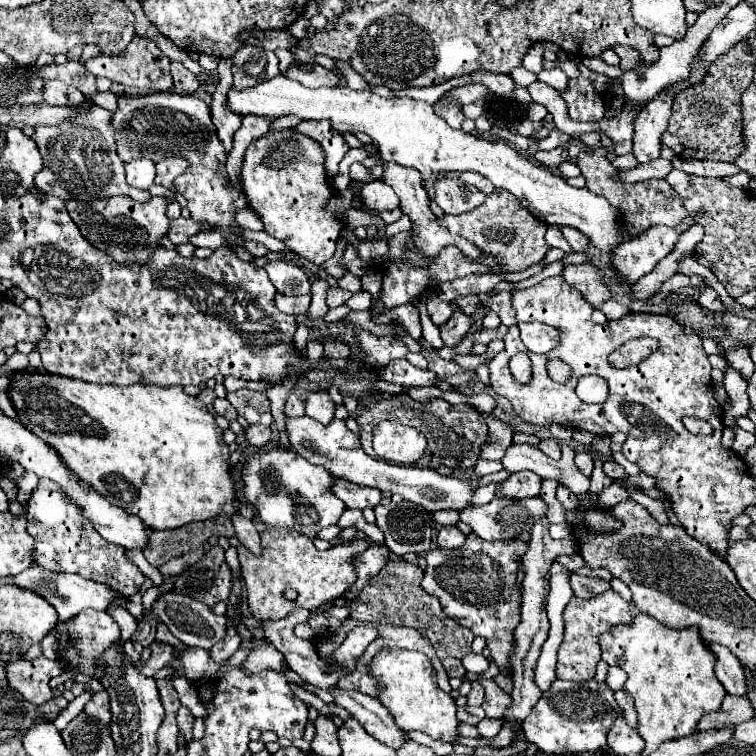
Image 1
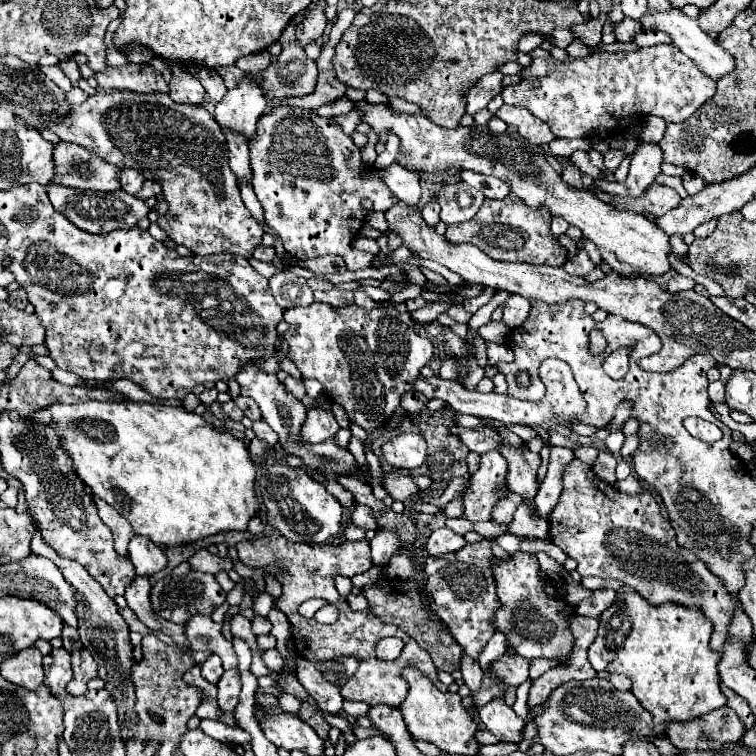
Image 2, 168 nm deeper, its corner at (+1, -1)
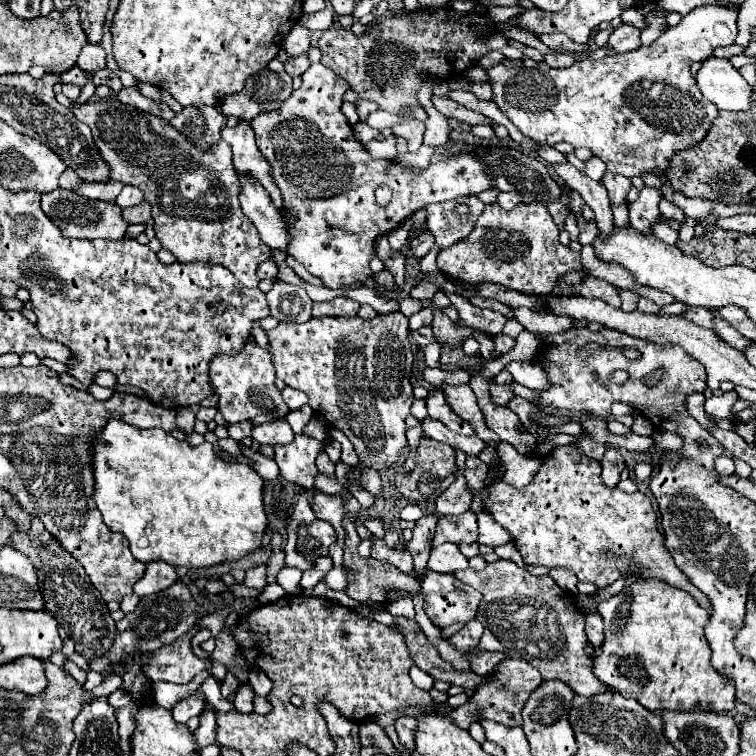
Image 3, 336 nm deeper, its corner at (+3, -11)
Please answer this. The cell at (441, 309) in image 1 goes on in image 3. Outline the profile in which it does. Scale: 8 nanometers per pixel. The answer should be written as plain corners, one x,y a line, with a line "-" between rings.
446,294
451,304
458,310
459,319
467,326
474,328
484,334
499,334
506,318
499,312
493,310
482,310
472,305
469,300
460,294

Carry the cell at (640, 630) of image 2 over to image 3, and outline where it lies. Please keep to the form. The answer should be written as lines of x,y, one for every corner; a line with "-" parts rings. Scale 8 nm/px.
638,580
626,586
618,596
598,604
598,612
604,620
604,644
600,654
594,656
594,676
616,690
622,696
638,700
650,712
696,712
706,710
722,714
734,708
732,684
720,676
710,664
710,648
704,636
704,628
710,620
710,612
700,608
692,596
676,590
660,580

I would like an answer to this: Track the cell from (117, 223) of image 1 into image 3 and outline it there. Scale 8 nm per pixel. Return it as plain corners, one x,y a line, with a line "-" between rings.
56,188
54,192
48,192
48,194
42,196
42,210
50,216
50,220
62,230
62,234
66,238
120,240
130,226
122,216
122,208
116,206
116,202
90,200
90,198
84,198
76,192
62,190
62,188

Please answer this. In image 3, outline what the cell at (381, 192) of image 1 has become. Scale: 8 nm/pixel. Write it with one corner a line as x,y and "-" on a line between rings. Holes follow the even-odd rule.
316,62
302,74
302,86
292,92
292,96
272,112
262,112
252,120
252,128
256,134
256,144
262,156
270,164
270,176
278,190
282,192
282,206
284,212
290,216
286,222
288,228
288,248
286,254
294,256
310,274
320,278
320,246
332,246
324,258
324,274
334,284
352,284
356,280
368,280
370,276
370,258
374,252
374,238
380,234
388,234
404,222
406,216
420,210
424,204
430,202
446,202
456,196
478,194
482,190
492,188
492,180
480,160
470,154
462,152
460,156
430,164
424,172
412,176
400,164
390,160
374,160
366,152
366,148
354,138
350,124
346,122
344,114
340,112
342,96
348,90
348,82
336,76
330,68
-
388,184
392,188
392,200
386,206
380,206
374,198
374,190
378,186

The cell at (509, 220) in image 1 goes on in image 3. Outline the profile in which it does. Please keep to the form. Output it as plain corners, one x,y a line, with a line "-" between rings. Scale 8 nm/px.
486,204
476,228
460,242
444,248
438,252
438,270
452,276
454,280
462,280
466,284
480,284
480,282
494,282
506,288
524,292
524,294
550,294
560,276
568,270
580,270
580,252
560,244
558,228
552,222
544,204
518,204
512,210
502,210
498,204

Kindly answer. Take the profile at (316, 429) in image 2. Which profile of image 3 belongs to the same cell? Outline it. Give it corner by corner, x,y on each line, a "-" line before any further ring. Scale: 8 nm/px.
304,432
296,434
290,444
276,444
274,460
280,468
280,476
288,482
314,490
314,480
318,474
316,456
324,450
324,446
326,442
320,442

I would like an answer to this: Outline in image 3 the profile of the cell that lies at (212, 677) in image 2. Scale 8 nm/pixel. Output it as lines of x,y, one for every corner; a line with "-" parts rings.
198,694
198,696
188,696
188,698
180,700
172,708
172,714
176,716
176,722
186,724
192,716
200,716
204,708
206,708
206,696
204,694

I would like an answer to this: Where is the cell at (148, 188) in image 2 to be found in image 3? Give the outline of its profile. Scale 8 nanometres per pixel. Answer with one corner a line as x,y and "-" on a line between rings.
144,200
132,208
124,208
124,220
128,220
130,224
136,224
136,222
148,222
152,216
152,206

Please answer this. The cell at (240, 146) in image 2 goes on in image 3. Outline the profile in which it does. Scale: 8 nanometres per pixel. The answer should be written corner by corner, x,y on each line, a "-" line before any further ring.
238,174
240,178
240,206
242,212
252,220
256,230
260,232
260,238
264,244
270,248
286,248
288,234
286,234
286,224
280,218
280,212
272,204
270,194
266,192
264,186
260,186
258,180
252,180
252,176

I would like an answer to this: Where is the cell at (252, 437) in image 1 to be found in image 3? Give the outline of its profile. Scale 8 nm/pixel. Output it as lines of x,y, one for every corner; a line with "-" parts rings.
274,420
268,424
260,424
252,430
252,438
258,444
288,444
292,440
294,432
286,420

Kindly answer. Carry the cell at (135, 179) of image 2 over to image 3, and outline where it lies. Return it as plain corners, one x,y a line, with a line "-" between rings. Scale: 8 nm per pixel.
124,186
122,192
120,192
118,198
116,198
116,204
118,204
120,208
128,208
128,206
140,204
142,200
144,200
144,196
142,196
140,188
136,188
136,186

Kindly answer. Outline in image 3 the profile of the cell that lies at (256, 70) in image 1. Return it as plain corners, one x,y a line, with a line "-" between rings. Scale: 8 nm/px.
240,118
234,128
224,126
220,130
222,140
226,140
232,146
232,164
236,166
236,172
250,172
254,178
270,192
272,202
276,202
276,208
282,210
280,190
276,184
272,184
270,178
270,166
258,152
258,146
254,142
254,130
250,126
250,120

